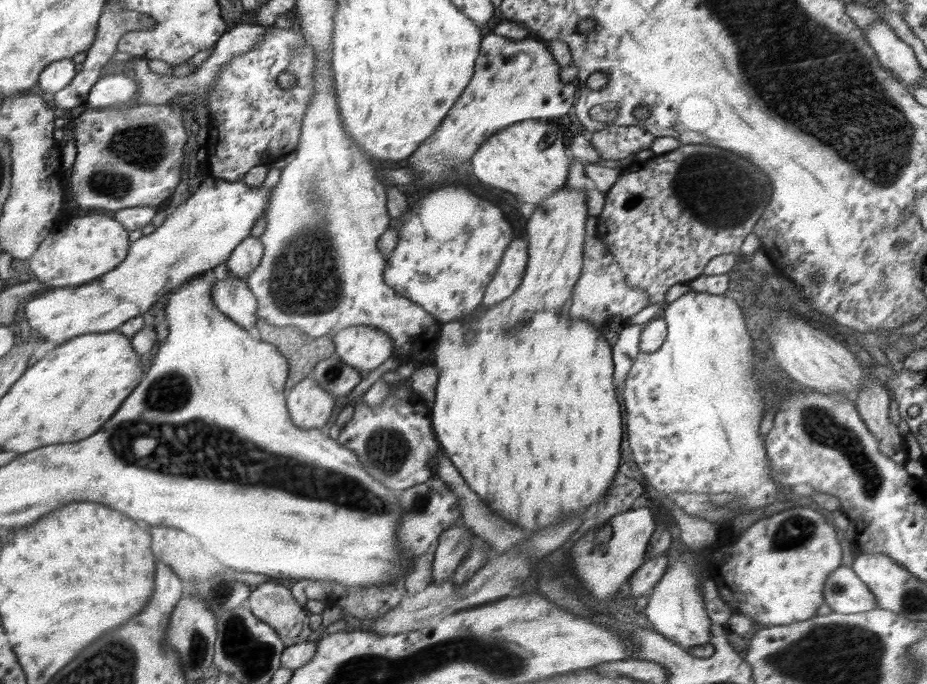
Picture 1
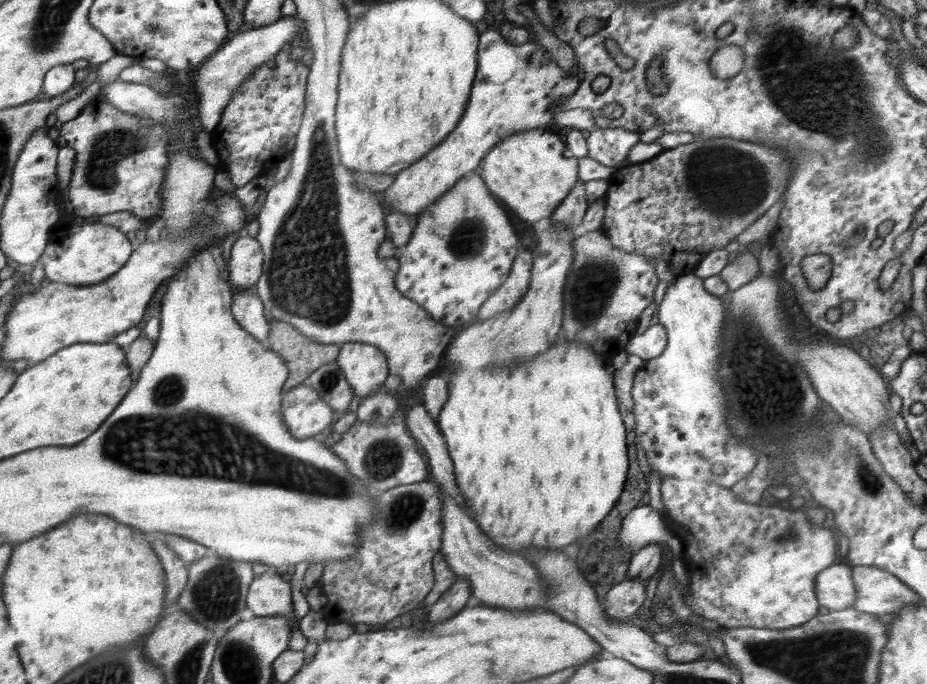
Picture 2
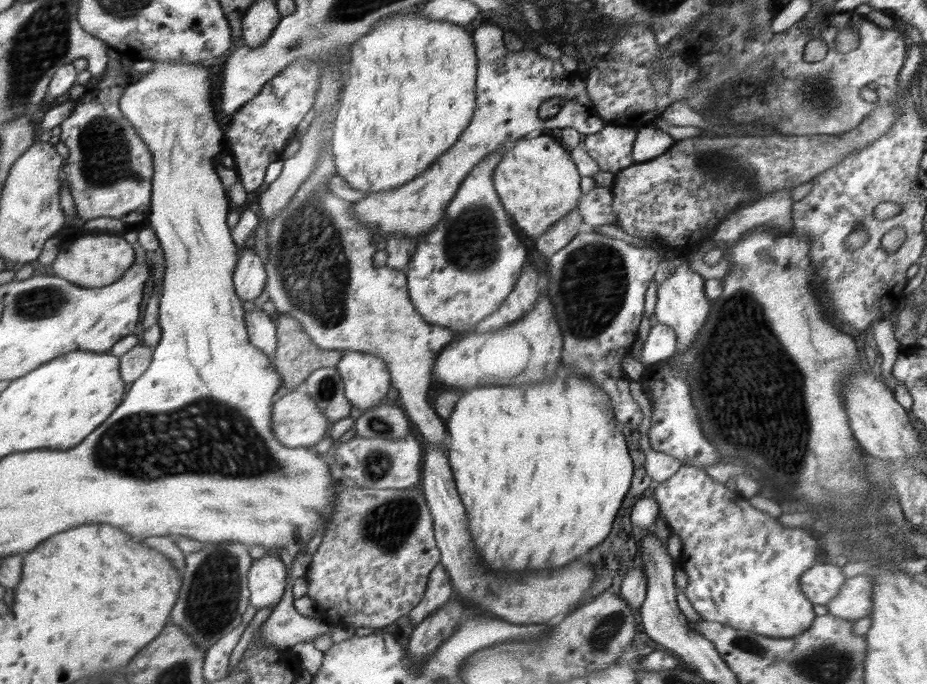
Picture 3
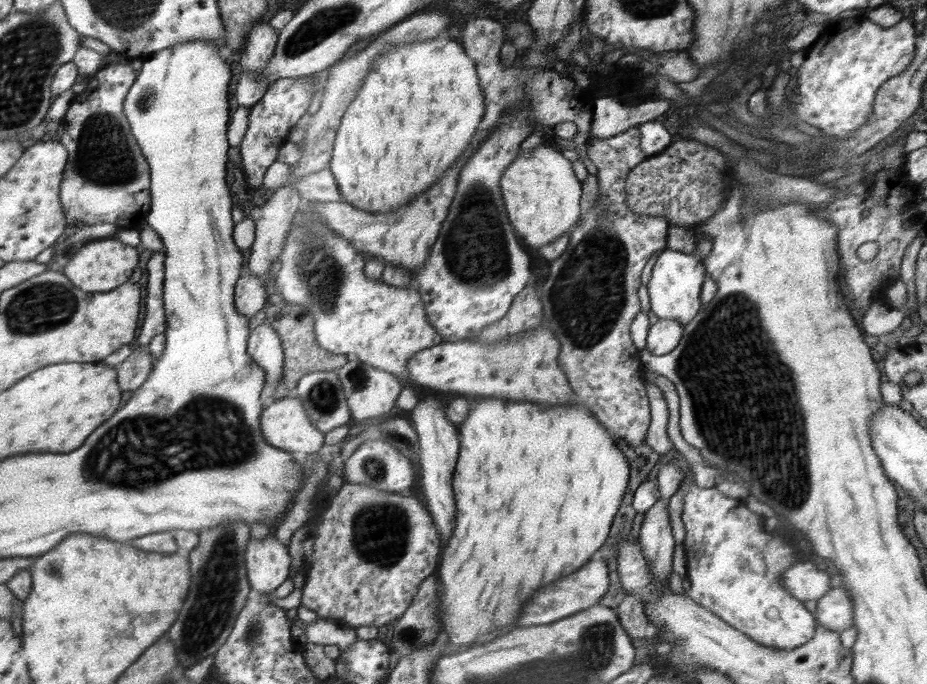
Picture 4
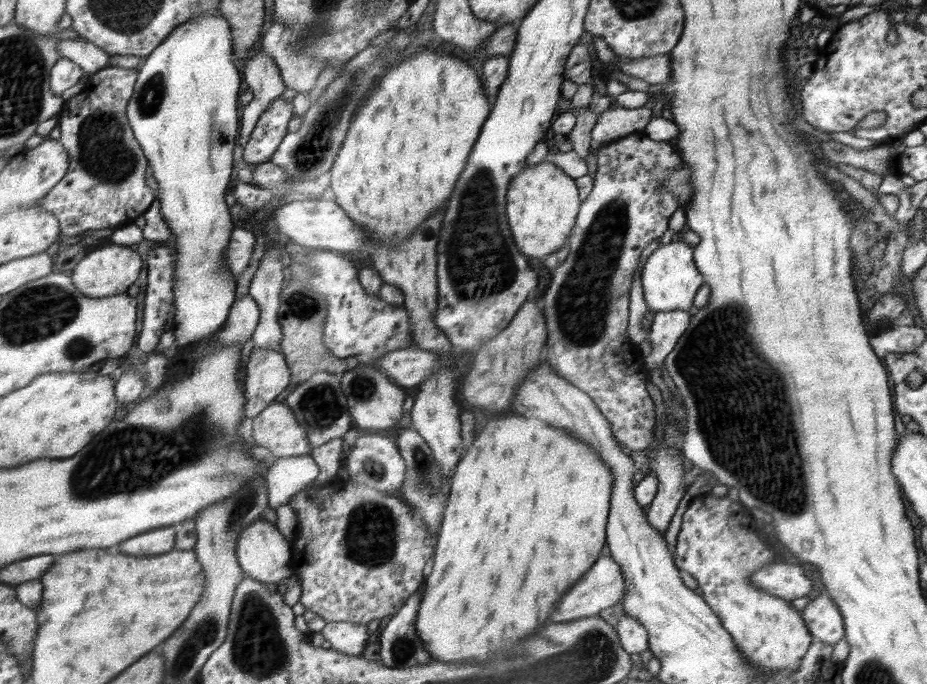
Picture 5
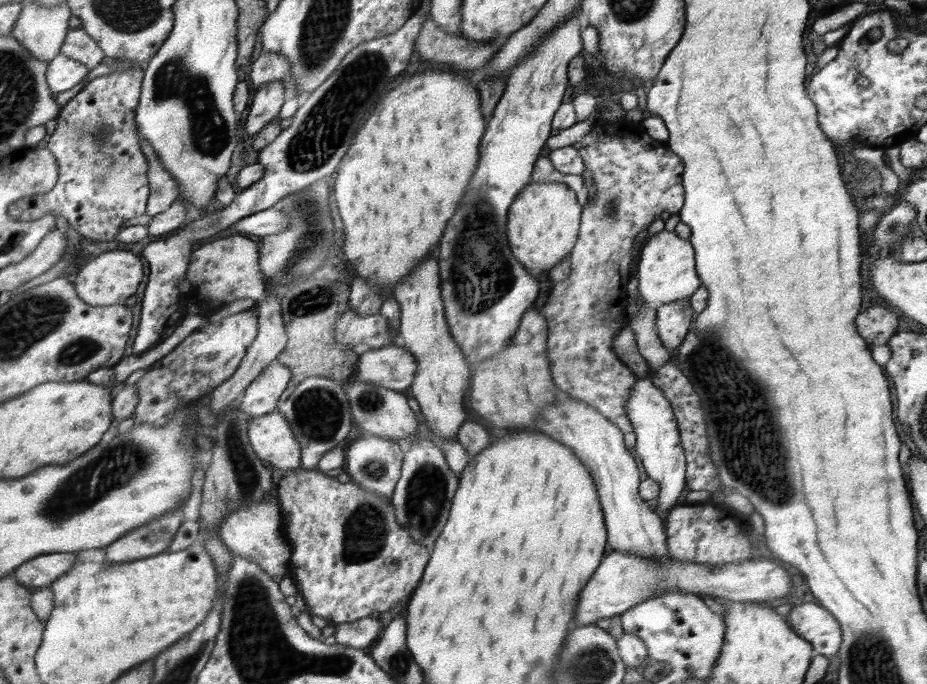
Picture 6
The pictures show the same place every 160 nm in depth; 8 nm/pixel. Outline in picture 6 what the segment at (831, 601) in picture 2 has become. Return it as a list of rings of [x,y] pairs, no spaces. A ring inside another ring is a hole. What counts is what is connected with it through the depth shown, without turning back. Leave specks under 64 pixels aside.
[[[612,551],[602,559],[594,571],[594,576],[580,592],[580,602],[576,608],[578,627],[594,625],[602,618],[622,614],[658,594],[679,591],[684,594],[696,594],[701,598],[711,596],[715,600],[734,602],[778,602],[788,594],[792,586],[784,566],[778,566],[772,560],[754,560],[712,568],[710,565],[680,562],[668,557],[663,563],[655,563],[648,557],[635,555],[633,552]]]

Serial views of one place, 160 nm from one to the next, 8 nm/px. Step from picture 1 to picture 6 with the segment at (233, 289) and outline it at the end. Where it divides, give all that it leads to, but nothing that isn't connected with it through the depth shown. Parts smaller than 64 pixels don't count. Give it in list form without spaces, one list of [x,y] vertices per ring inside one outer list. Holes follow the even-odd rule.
[[[273,361],[244,391],[239,400],[239,409],[252,418],[277,410],[278,400],[288,388],[291,375],[290,368]]]

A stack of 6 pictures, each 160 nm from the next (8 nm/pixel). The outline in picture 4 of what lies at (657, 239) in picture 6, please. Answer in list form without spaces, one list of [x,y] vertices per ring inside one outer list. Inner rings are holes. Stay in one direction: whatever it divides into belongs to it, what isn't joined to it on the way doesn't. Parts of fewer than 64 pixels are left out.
[[[666,248],[653,266],[649,283],[650,312],[654,319],[676,319],[686,326],[703,307],[700,300],[701,288],[707,278],[705,266],[692,255]]]

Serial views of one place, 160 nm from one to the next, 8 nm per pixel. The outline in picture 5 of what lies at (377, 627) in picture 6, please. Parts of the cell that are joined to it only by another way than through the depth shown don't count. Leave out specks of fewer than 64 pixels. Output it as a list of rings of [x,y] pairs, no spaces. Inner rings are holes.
[[[327,622],[325,627],[320,630],[325,640],[330,642],[330,649],[348,656],[361,656],[367,646],[368,627],[365,624],[351,622]]]

